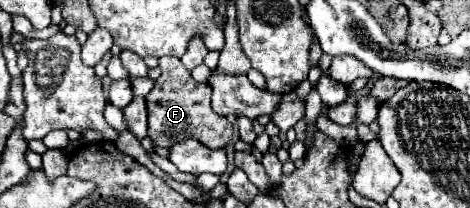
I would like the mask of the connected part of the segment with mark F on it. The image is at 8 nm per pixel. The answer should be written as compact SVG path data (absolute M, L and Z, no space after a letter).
M166 56L160 58L160 78L154 90L146 96L148 104L148 136L158 148L172 148L174 144L194 138L204 146L226 146L232 140L230 122L210 108L210 86L192 80L190 72L184 68L180 58Z

